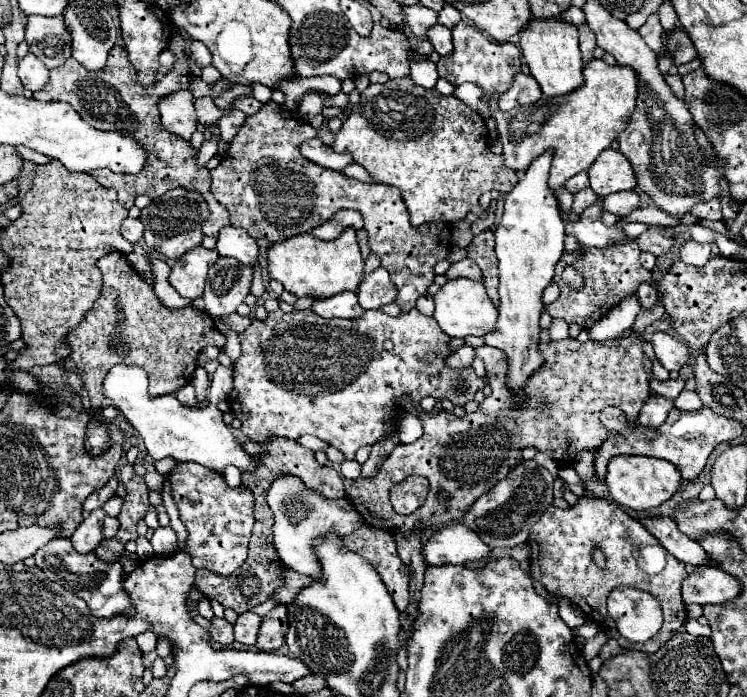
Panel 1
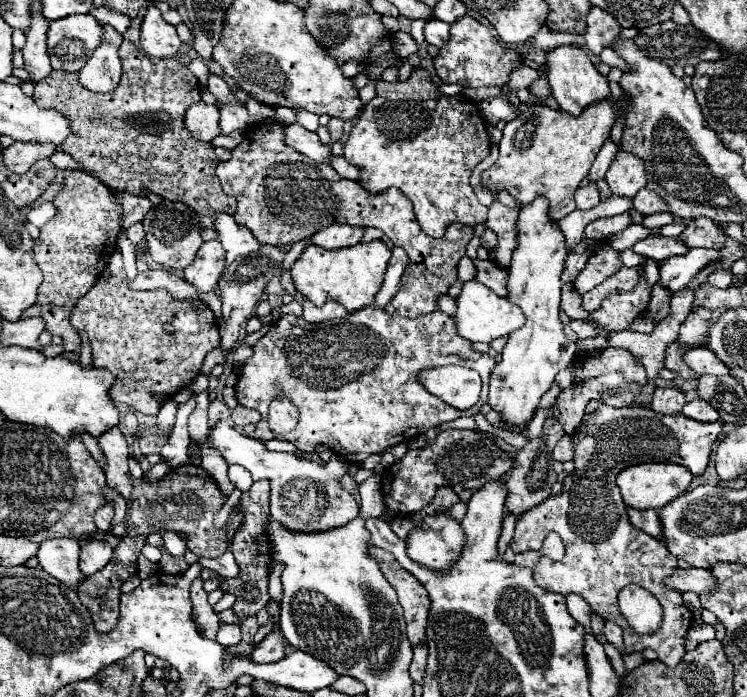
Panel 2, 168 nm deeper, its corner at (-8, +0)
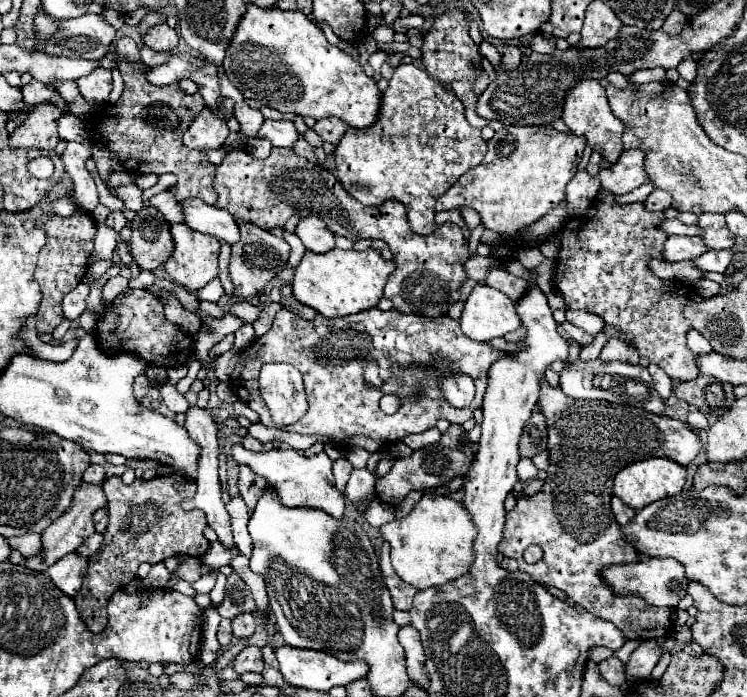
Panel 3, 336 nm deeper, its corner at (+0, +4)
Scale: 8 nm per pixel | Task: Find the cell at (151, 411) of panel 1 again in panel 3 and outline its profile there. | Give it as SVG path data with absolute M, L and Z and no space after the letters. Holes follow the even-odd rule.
M233 445L233 459L241 465L249 465L255 473L263 475L267 483L277 491L283 505L315 507L315 509L323 509L331 517L343 517L345 495L331 483L333 461L325 453L319 453L313 457L305 457L295 449L287 449L287 451L271 449L267 453L253 453L253 451L247 451L243 445Z

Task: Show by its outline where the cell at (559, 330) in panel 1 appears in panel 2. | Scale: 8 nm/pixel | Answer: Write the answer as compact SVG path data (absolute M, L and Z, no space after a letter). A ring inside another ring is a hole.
M571 321L569 327L577 333L579 339L587 339L587 337L595 337L597 335L595 329L589 323L585 323L585 321Z

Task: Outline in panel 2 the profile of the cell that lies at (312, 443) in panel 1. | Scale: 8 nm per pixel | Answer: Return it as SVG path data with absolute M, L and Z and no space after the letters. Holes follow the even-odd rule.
M272 439L265 442L264 444L270 451L289 453L296 453L298 451L297 447L293 443L287 441L279 441L277 439Z

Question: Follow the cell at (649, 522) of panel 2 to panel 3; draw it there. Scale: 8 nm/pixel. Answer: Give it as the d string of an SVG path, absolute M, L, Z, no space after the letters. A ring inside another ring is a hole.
M615 495L611 497L611 509L613 509L613 515L615 515L619 525L629 523L633 519L633 515L635 515L635 511L631 507L627 507L623 501L619 501L619 497L615 497Z

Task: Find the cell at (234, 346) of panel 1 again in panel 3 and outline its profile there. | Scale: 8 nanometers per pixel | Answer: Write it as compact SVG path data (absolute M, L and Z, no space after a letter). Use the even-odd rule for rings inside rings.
M245 323L243 327L239 327L239 331L235 331L235 349L241 351L241 349L249 347L253 339L255 339L255 331L249 323Z

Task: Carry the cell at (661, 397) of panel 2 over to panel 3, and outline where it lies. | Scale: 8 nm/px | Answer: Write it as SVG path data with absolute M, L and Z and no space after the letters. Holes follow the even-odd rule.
M651 363L649 367L649 373L653 377L653 387L657 389L657 393L663 397L663 399L669 399L671 393L673 393L673 381L669 379L669 375L655 363Z

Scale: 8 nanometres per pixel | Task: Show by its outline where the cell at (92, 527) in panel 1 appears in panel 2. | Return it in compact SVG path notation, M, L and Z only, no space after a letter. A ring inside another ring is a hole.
M89 539L81 545L81 561L79 567L85 577L91 577L99 569L103 569L113 555L113 547L103 539Z

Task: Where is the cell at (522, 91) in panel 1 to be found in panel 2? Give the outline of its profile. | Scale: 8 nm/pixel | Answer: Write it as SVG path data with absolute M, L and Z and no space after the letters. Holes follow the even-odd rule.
M521 65L519 69L515 69L515 71L511 73L511 79L509 79L509 83L507 83L509 93L517 93L519 89L531 89L533 81L537 81L537 79L539 79L539 71L531 69L531 67L527 67L527 65Z

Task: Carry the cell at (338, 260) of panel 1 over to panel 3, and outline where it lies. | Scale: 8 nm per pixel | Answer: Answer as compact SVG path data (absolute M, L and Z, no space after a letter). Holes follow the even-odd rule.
M331 249L321 255L307 251L295 269L293 295L307 307L313 307L317 313L325 315L327 319L353 315L377 307L379 299L383 297L383 287L387 283L387 277L393 271L395 263L385 261L381 253L375 249L367 251Z

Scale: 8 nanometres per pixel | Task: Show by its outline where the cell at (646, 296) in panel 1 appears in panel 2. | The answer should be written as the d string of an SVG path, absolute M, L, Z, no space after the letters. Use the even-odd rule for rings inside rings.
M689 249L683 257L669 257L659 265L659 285L667 291L679 291L679 281L683 281L685 287L699 273L699 269L717 259L719 251L715 249Z

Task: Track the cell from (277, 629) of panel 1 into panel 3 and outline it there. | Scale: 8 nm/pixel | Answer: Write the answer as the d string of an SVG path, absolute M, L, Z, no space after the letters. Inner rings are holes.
M245 647L235 659L233 659L233 669L237 675L243 675L247 671L263 671L263 659L261 659L261 649L259 647Z

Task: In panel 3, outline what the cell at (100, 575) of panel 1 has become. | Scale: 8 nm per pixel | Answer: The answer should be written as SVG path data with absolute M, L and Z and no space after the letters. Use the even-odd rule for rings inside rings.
M27 533L23 537L11 537L7 541L9 541L11 549L17 549L23 557L37 555L41 549L41 535L37 535L37 533Z

